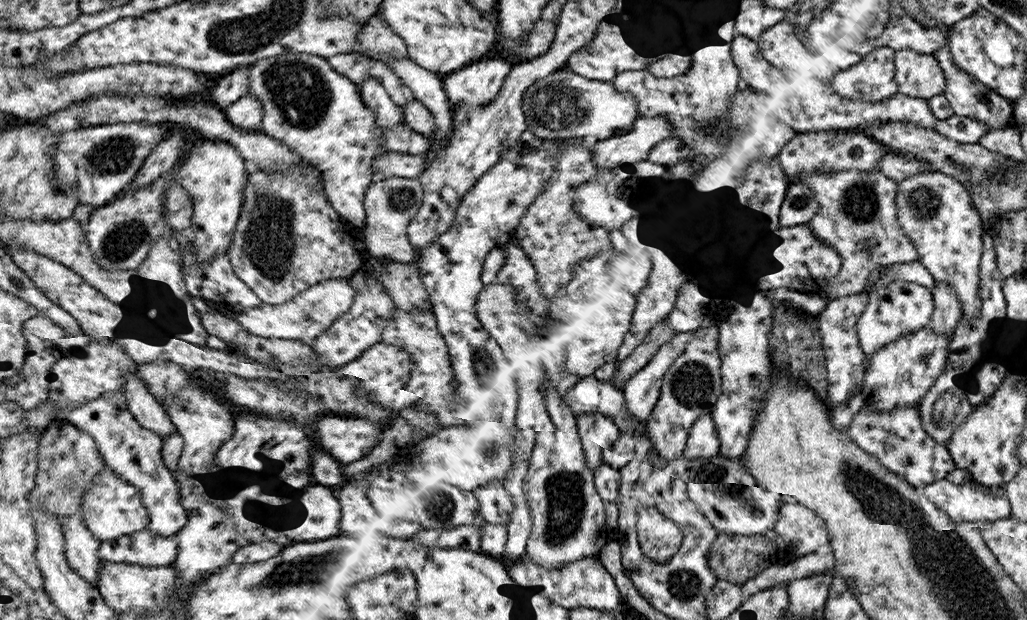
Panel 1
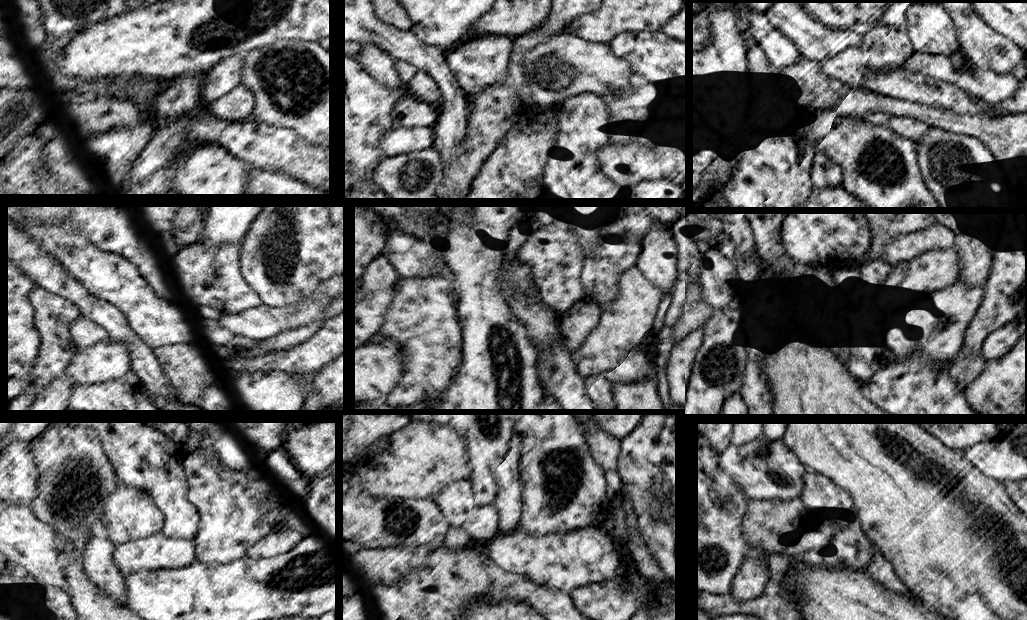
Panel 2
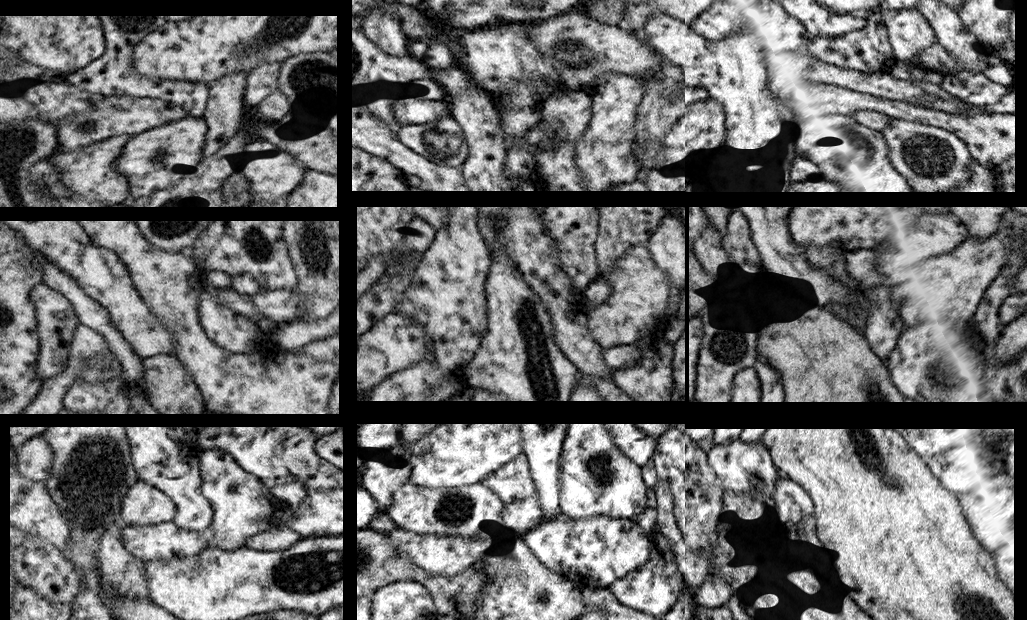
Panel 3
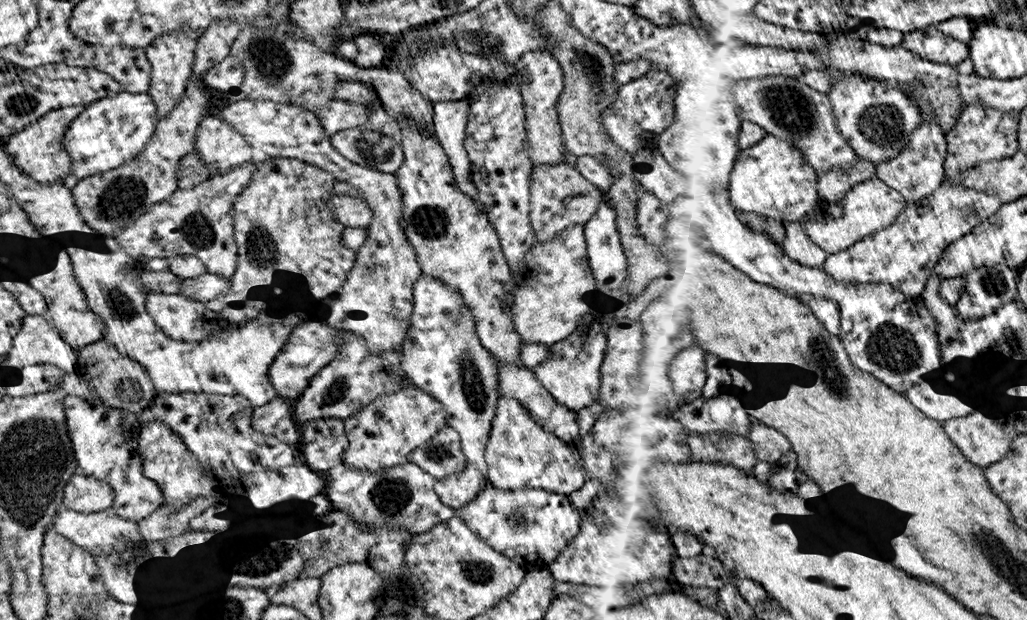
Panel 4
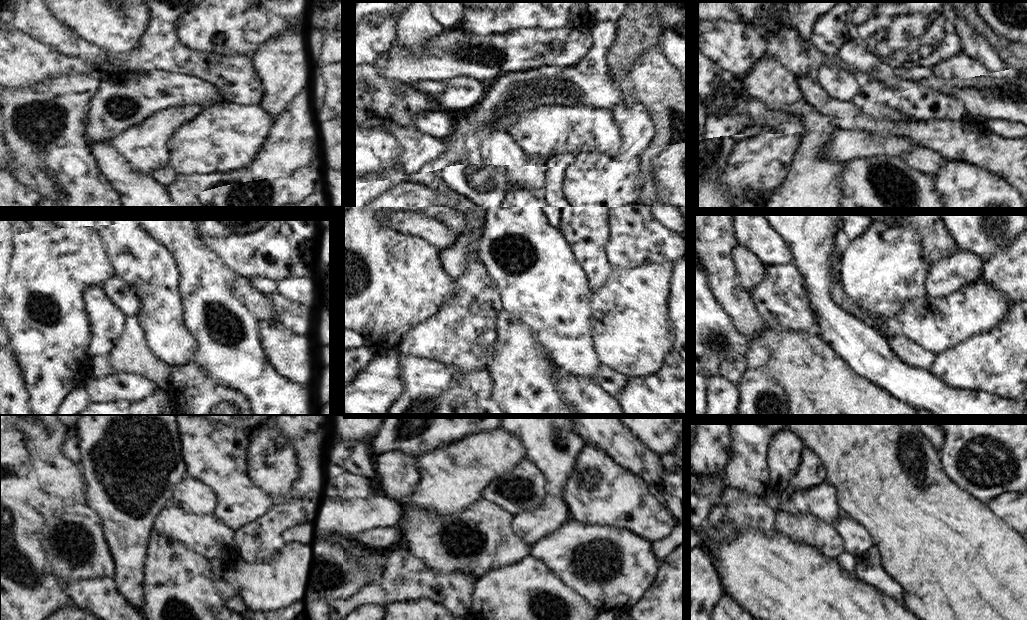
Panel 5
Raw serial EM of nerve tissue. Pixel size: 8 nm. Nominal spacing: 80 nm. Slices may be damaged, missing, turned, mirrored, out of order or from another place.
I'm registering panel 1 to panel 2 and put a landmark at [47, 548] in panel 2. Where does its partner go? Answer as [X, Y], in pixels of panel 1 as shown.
[33, 539]

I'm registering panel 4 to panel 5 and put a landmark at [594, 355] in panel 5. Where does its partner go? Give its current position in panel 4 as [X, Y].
[510, 322]

